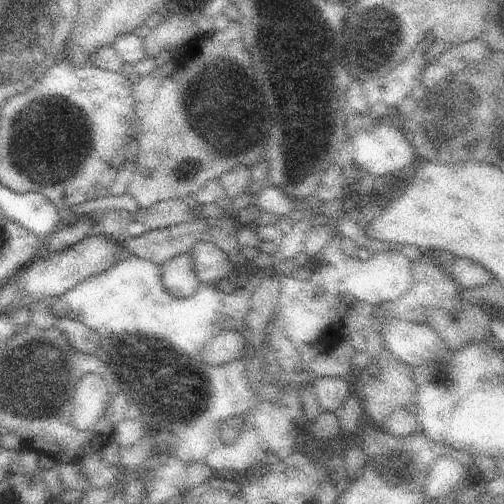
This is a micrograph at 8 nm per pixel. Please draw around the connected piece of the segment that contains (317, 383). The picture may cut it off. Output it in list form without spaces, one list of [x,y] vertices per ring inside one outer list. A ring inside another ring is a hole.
[[[311,378],[309,388],[313,390],[315,400],[319,402],[321,410],[327,410],[333,414],[339,408],[343,408],[343,404],[347,402],[347,398],[353,392],[353,386],[349,386],[341,378]]]

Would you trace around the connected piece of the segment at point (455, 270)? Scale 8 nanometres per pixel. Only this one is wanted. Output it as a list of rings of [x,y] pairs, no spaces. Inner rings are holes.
[[[457,258],[451,266],[449,266],[449,274],[453,278],[453,282],[461,288],[461,290],[471,290],[471,288],[481,288],[481,286],[489,286],[493,284],[495,276],[491,276],[485,266],[481,266],[479,262],[473,262],[469,258]]]

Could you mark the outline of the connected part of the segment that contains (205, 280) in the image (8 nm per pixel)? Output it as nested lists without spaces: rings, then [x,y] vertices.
[[[197,242],[185,252],[191,254],[193,268],[201,284],[213,284],[223,276],[229,276],[231,272],[235,272],[235,266],[231,264],[229,256],[213,242]]]

